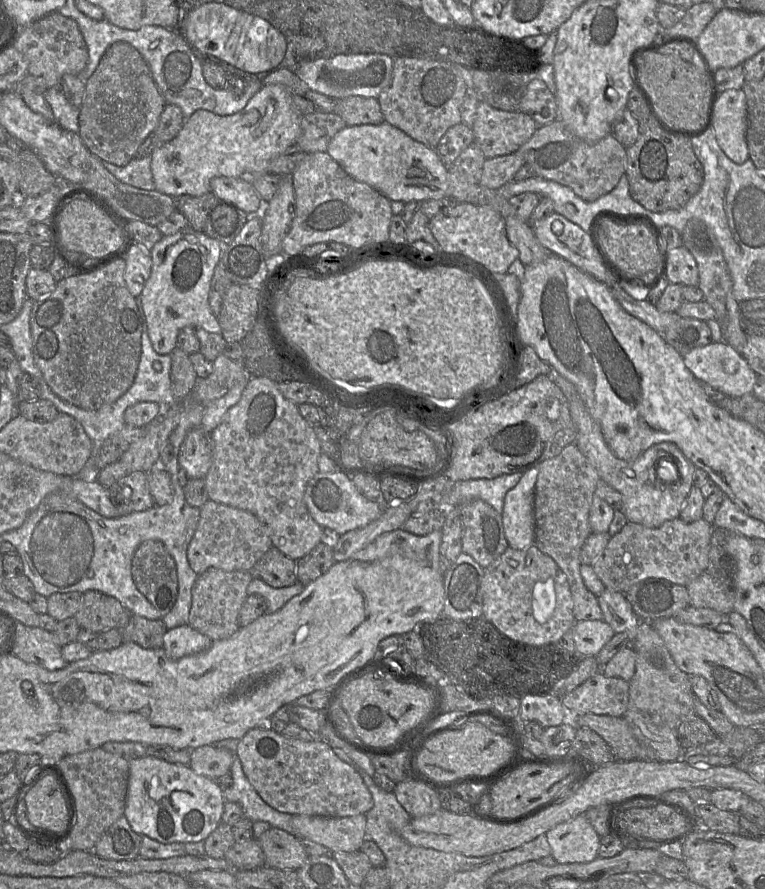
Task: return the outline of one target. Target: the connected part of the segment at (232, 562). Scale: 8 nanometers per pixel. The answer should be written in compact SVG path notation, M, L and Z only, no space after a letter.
M208 500L200 507L200 519L187 549L187 559L197 575L210 568L224 571L253 571L256 563L272 547L270 529L252 513Z

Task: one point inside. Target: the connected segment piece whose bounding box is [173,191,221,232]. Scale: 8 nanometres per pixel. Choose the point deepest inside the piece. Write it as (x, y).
(195, 208)

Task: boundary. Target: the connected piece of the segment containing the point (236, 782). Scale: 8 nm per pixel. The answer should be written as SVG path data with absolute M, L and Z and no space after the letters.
M235 753L230 774L232 784L228 788L223 788L223 795L226 802L234 802L241 806L243 818L252 822L264 821L271 827L296 835L293 827L293 815L274 809L261 798L246 777L240 759Z

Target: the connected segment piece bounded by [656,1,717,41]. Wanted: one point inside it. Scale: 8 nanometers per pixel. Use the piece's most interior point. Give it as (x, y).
(697, 17)

